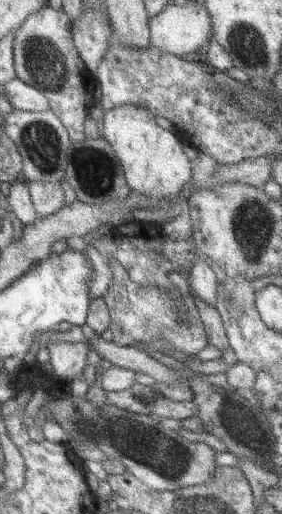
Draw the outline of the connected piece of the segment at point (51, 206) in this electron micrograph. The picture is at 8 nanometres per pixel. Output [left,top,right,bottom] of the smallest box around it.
[26,180,65,218]

